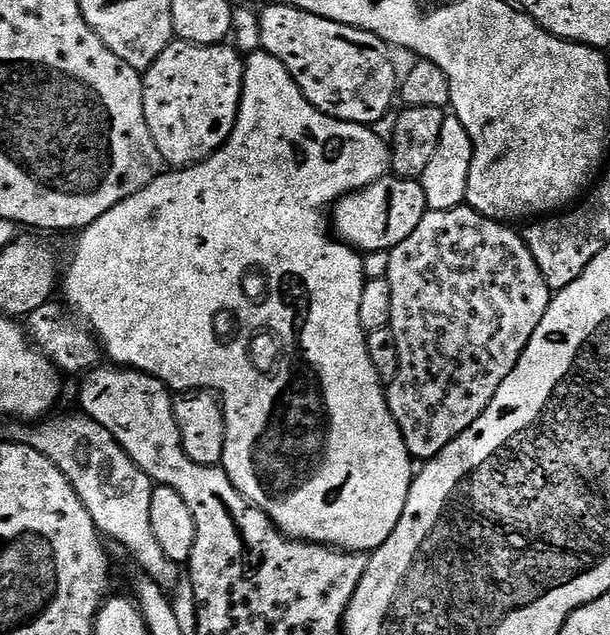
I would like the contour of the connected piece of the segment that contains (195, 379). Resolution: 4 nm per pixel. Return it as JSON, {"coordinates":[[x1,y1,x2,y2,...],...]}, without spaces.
{"coordinates":[[259,49,253,53,247,54,244,59,244,66,246,72,242,78,242,100,238,102,238,120,232,129,232,133,226,138,226,144,224,144,219,151,213,151,202,163,194,163,191,167,170,169,165,173,159,173,147,187,140,189,124,201,112,205,112,209,108,209,108,213,104,213,104,217,92,221,92,225,85,227,81,234,77,236,77,239,79,238,78,244,74,247,74,256,71,257,70,264,68,264,67,267,65,264,64,274,60,279,60,291,66,294,64,299,70,310,81,316,88,324,90,330,97,335,98,342,102,344,105,358,109,360,111,364,142,371,145,375,157,375,161,378,162,382,171,389,177,389,178,391,209,389,220,396,222,412,226,414,226,444,224,445,221,466,224,468,226,476,232,481,232,485,235,489,238,490,253,507,258,507,264,512,266,516,274,522,274,526,277,527,287,539,303,539,305,543,322,543,326,547,337,547,339,551,361,551,363,553,369,553,375,551,380,545,384,545,384,541,388,541,388,537,392,537,392,529,396,529,396,525,400,521,400,513,404,513,404,505,408,501,410,487,414,484,416,463,411,456,410,450,404,445,400,429,388,409,384,383,379,379,376,369,373,368,372,360,366,348,367,332,363,331,360,325,360,293,364,289,364,285,367,281,364,275,364,269,362,268,363,256,359,254,355,248,351,247,349,243,343,243,334,237,329,239,329,237,326,236,326,223,328,227,328,212,331,210,332,205,337,204,339,199,344,198,345,195,351,195,353,191,375,183,377,179,387,178,388,172,390,171,390,157,392,151,388,143,377,136,373,126,365,123,340,121,339,119,334,119,330,115,325,115,316,110,304,97,304,93,296,85,296,81,293,77,288,73,288,69,284,69,284,65,280,61,276,61,276,57,272,57,267,51]]}

